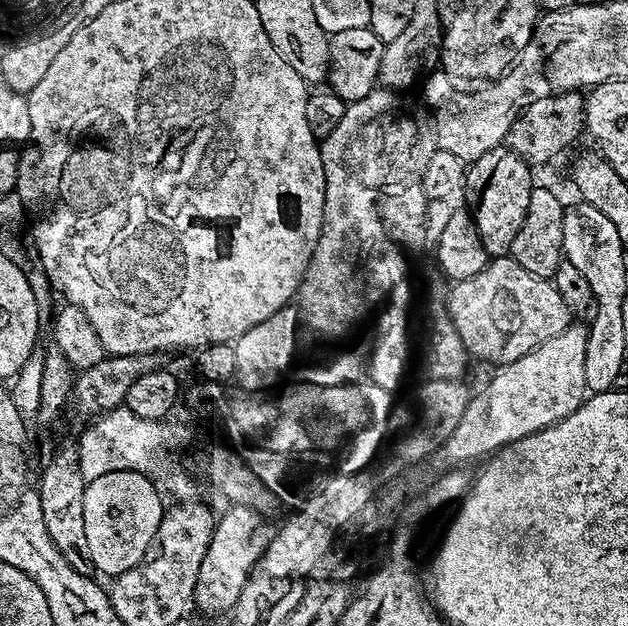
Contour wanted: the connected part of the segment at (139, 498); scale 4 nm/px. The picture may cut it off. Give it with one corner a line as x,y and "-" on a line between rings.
127,469
114,471
110,475
98,475
98,479
85,484
86,540
90,546
92,568
97,574
109,573
109,578
112,579
119,577
120,574
130,571
130,567
137,565
146,547
150,547
166,512
166,505
160,502
161,490
159,488
156,490
152,486
152,481
151,476
137,473
135,469

